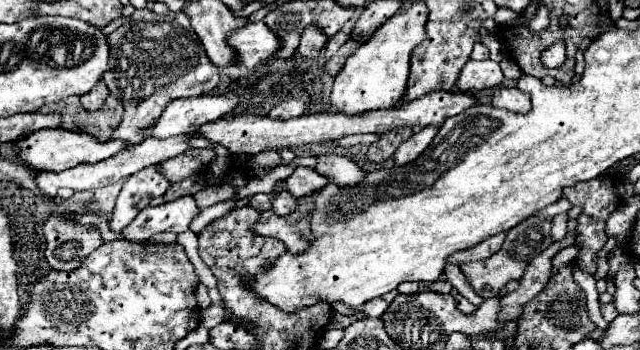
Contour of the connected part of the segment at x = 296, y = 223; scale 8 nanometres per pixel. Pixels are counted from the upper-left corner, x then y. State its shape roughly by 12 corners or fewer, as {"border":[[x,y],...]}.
{"border":[[312,196],[298,198],[294,214],[262,212],[252,230],[282,240],[292,254],[306,252]]}

